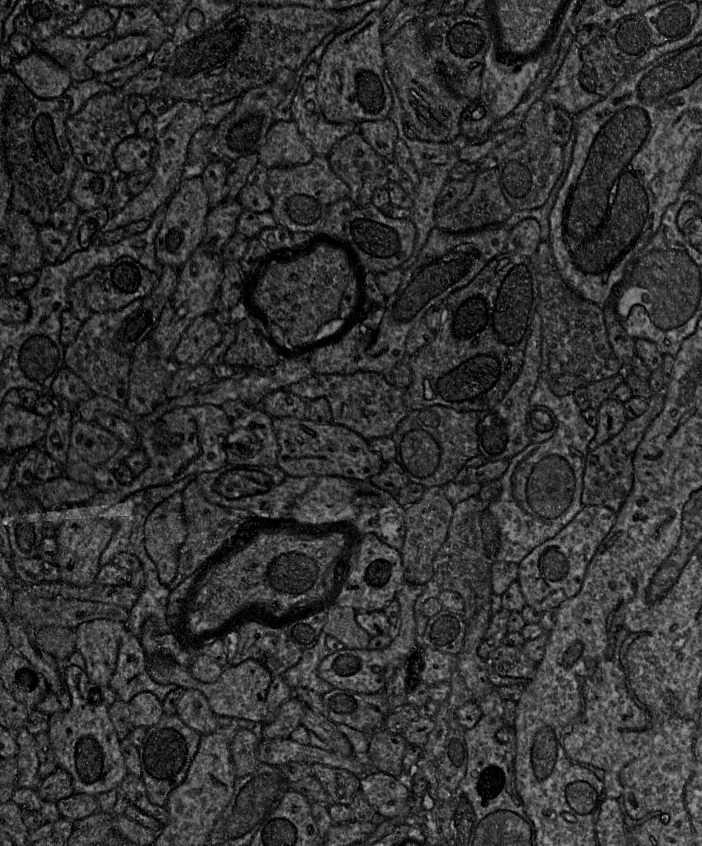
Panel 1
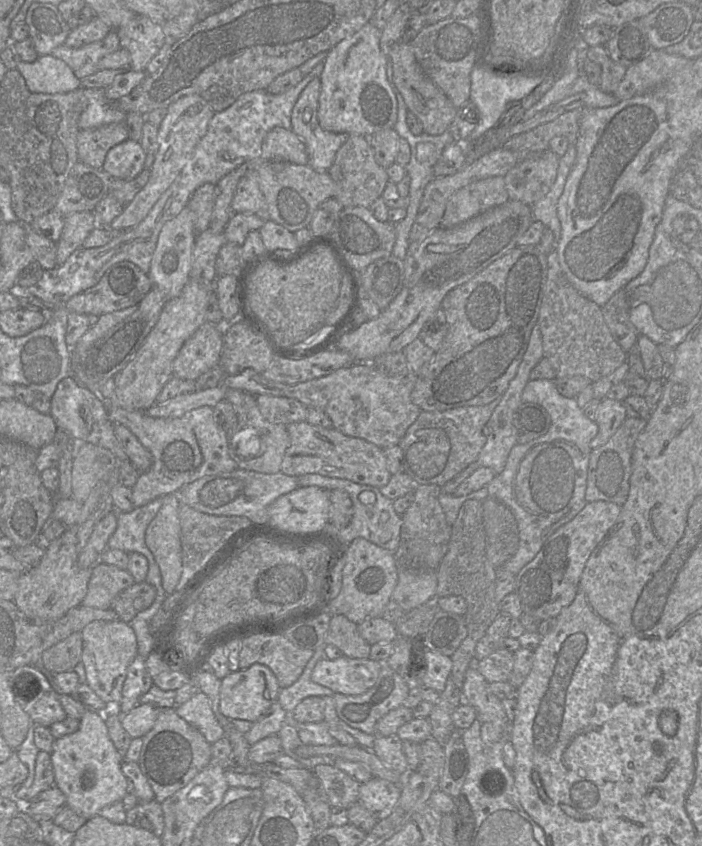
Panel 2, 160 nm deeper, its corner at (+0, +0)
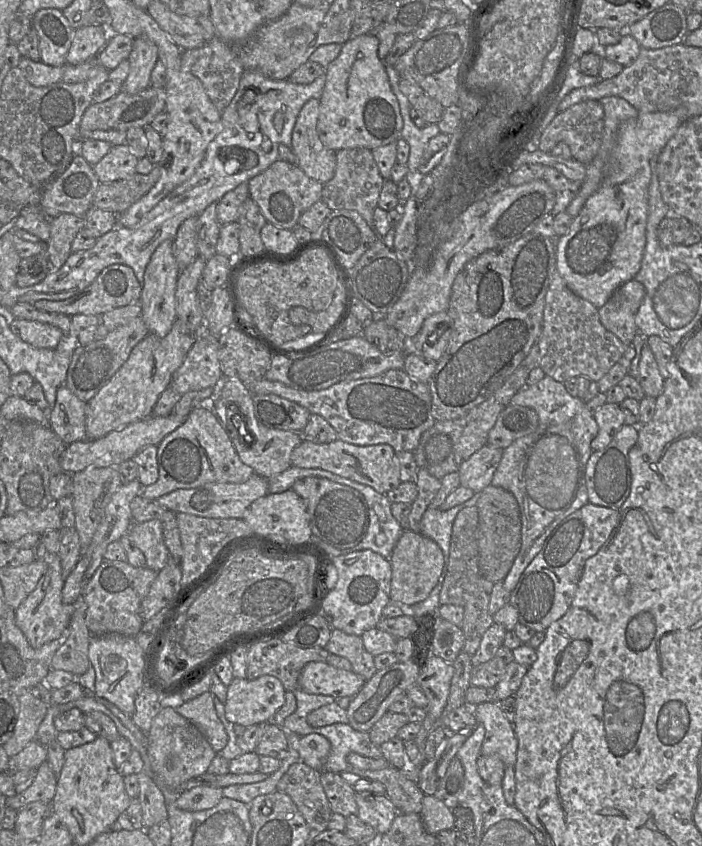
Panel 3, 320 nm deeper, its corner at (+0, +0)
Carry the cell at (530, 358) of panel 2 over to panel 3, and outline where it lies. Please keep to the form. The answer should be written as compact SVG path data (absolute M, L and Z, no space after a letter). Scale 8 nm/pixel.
M486 444L472 454L460 465L458 470L460 485L475 493L482 492L491 484L493 475L501 461L503 450Z

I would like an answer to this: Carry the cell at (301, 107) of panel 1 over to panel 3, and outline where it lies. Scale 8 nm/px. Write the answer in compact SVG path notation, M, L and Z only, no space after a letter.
M312 98L301 108L292 131L291 149L296 158L296 165L310 178L327 183L335 174L336 152L326 147L318 134L317 122L319 116L320 100Z

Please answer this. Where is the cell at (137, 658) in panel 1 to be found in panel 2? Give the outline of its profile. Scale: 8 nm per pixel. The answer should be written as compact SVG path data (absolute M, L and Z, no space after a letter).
M137 655L127 669L126 679L122 687L122 699L120 703L106 703L110 707L109 714L127 714L139 702L141 696L149 691L154 684L147 672L145 659Z

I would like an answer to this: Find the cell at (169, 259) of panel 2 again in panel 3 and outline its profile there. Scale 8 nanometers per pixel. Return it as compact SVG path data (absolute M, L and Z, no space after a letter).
M173 240L162 242L152 254L145 269L139 299L141 314L149 333L158 337L166 336L176 321L175 292L180 269L173 254Z

